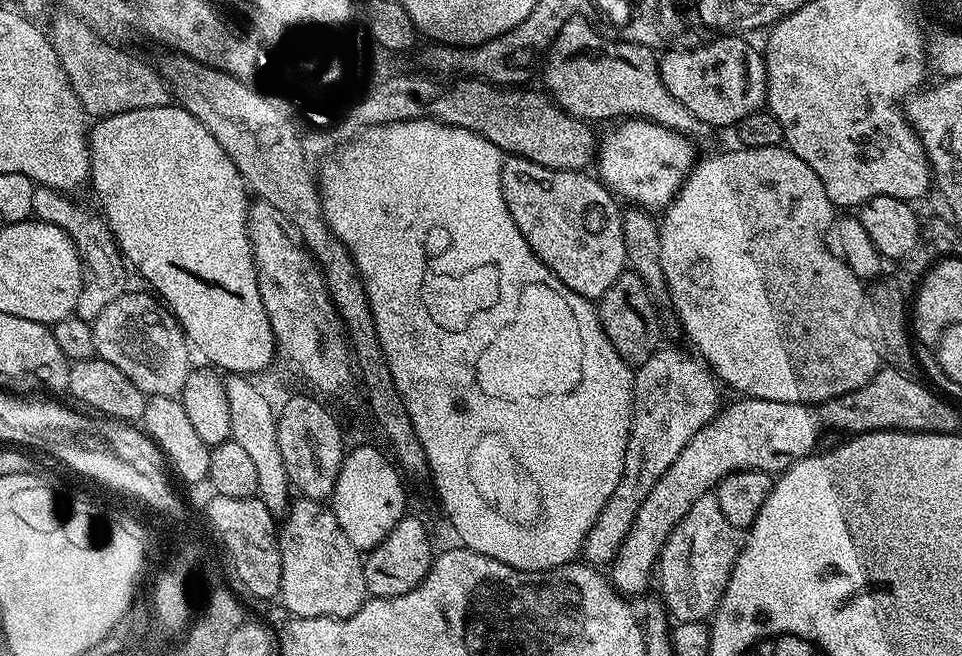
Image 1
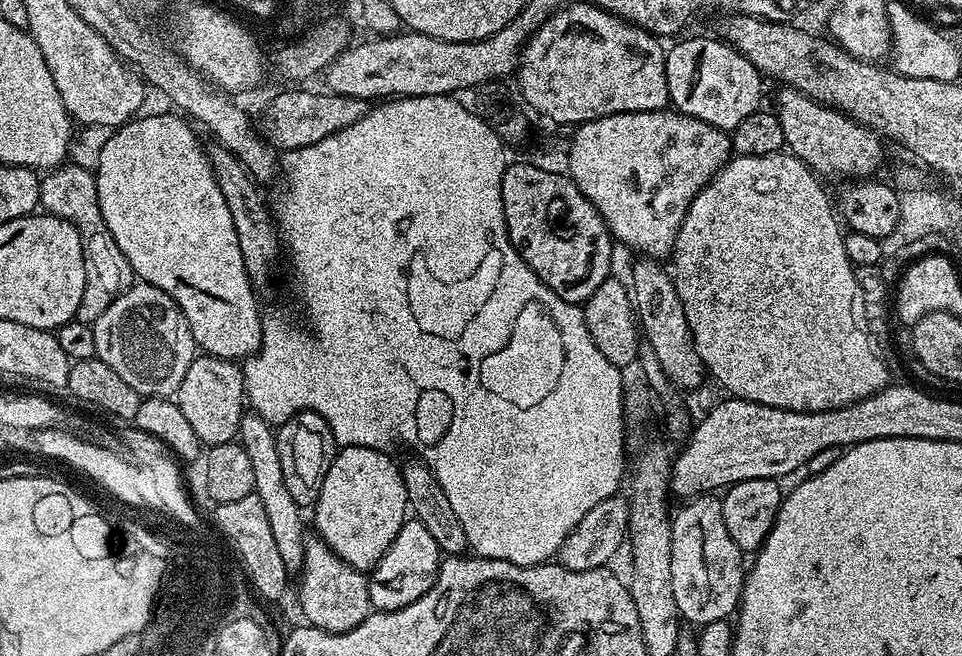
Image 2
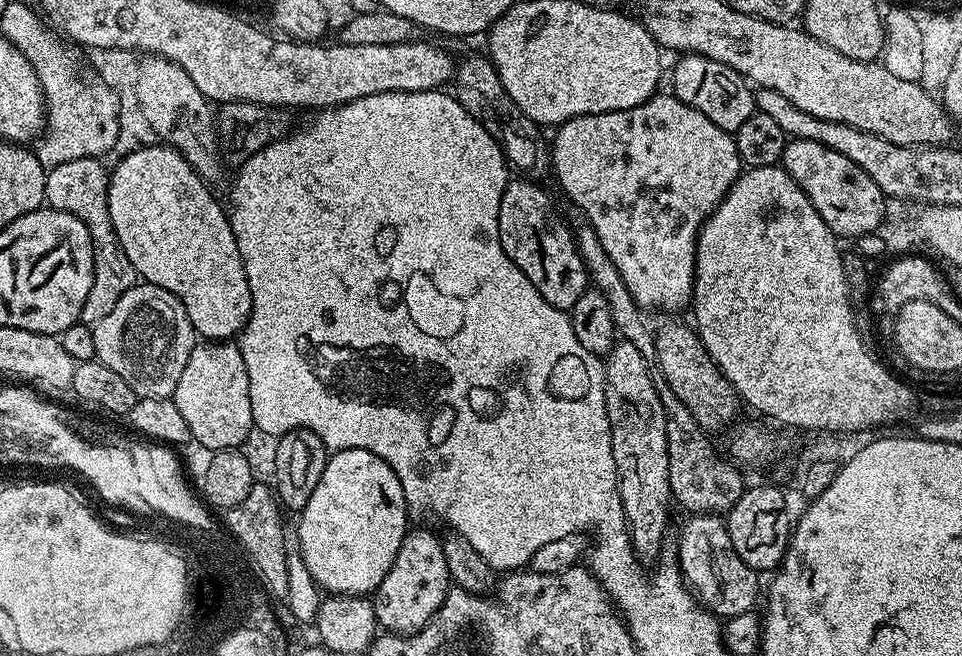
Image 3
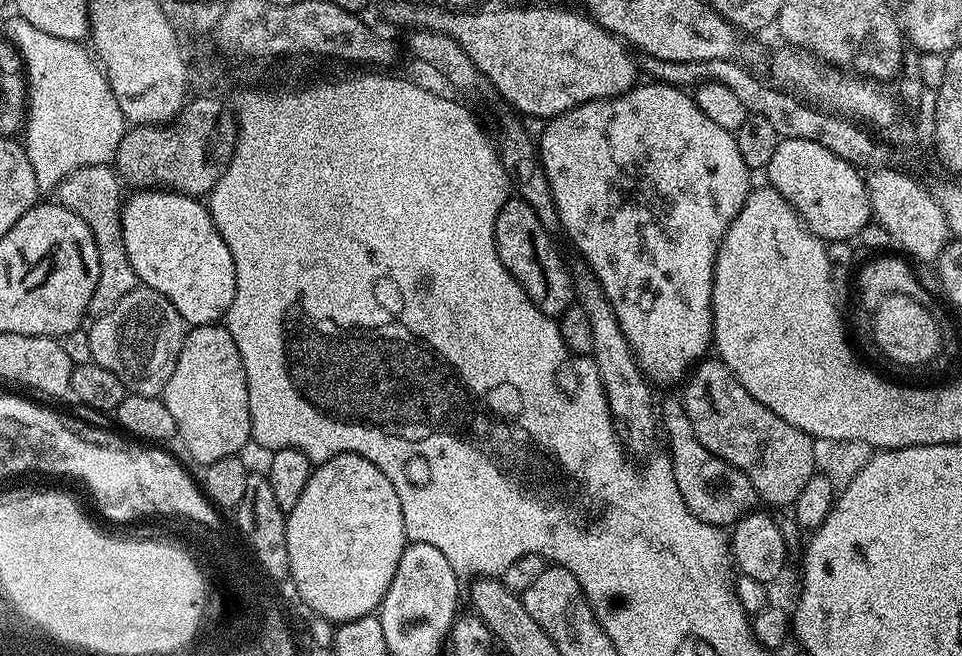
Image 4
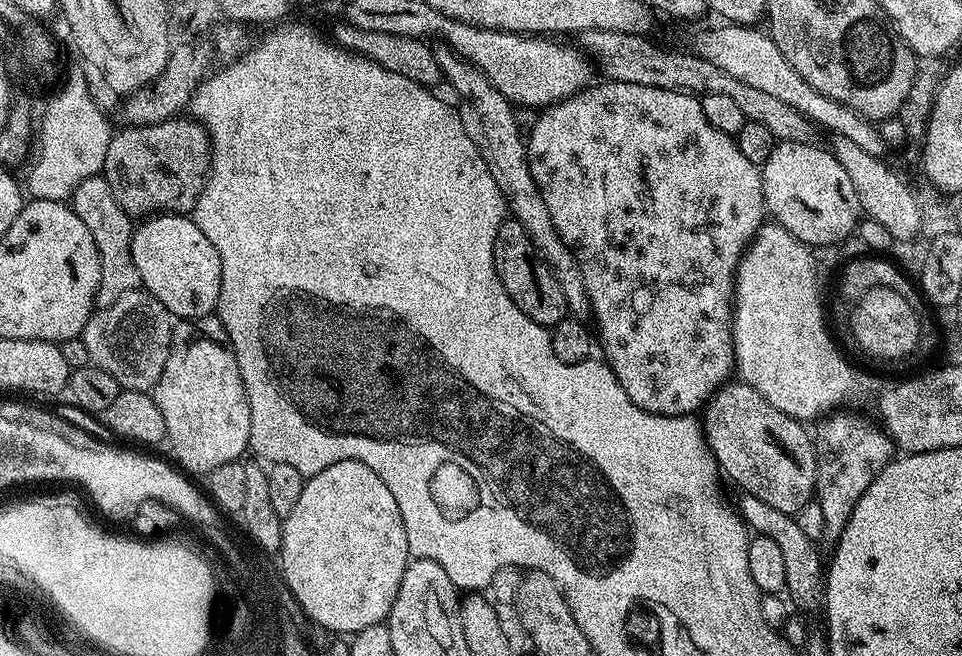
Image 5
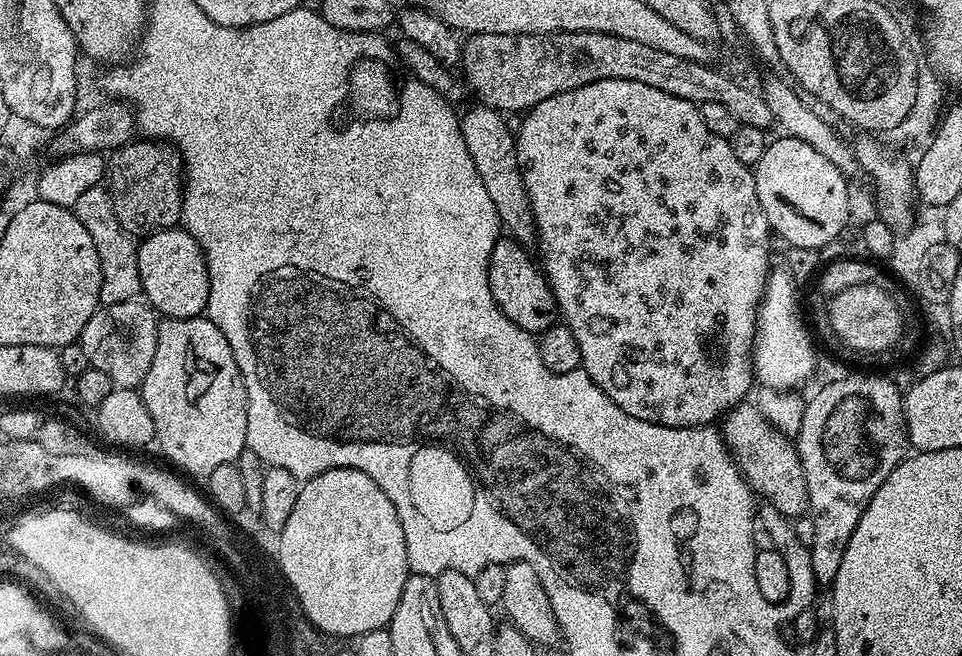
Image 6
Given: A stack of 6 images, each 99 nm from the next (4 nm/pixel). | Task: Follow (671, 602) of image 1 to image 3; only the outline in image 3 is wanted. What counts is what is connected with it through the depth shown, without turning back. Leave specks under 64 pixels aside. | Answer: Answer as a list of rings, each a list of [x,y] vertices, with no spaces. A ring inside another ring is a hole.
[[[697,513],[682,528],[678,542],[678,567],[692,594],[720,618],[753,611],[762,594],[759,573],[746,566],[730,542],[725,521],[715,513]]]

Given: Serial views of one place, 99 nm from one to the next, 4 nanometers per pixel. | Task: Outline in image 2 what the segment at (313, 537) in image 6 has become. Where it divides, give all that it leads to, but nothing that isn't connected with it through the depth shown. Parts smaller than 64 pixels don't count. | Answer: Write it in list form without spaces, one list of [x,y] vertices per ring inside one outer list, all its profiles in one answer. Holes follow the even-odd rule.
[[[350,446],[337,451],[330,470],[326,470],[326,478],[322,482],[322,490],[314,505],[316,512],[316,528],[319,539],[338,554],[350,566],[361,570],[370,570],[386,554],[390,542],[398,534],[409,511],[408,491],[402,482],[401,465],[395,464],[388,457],[387,451],[366,446]]]

